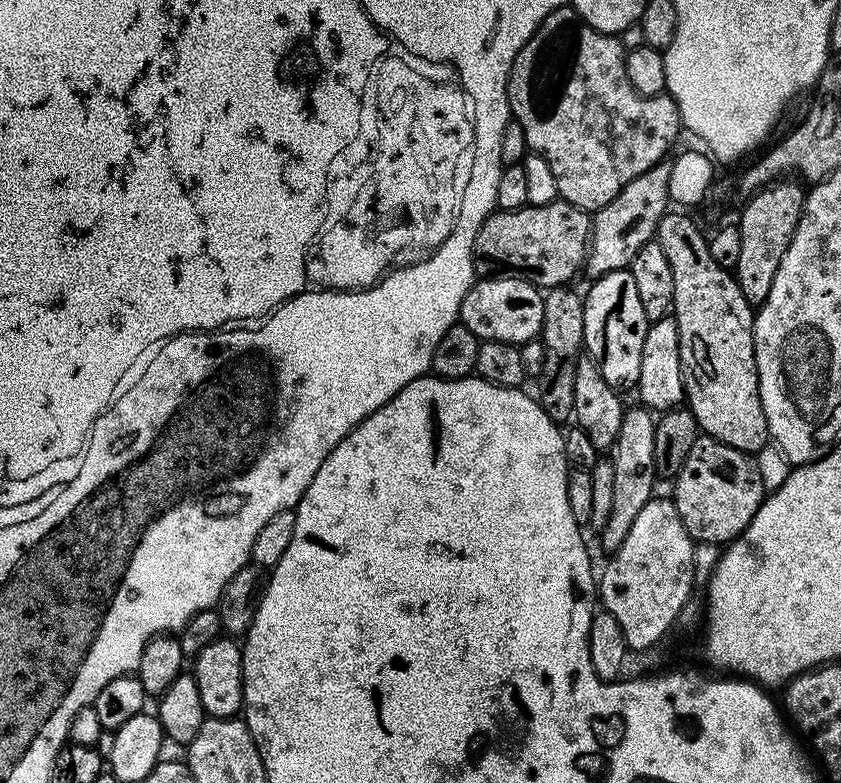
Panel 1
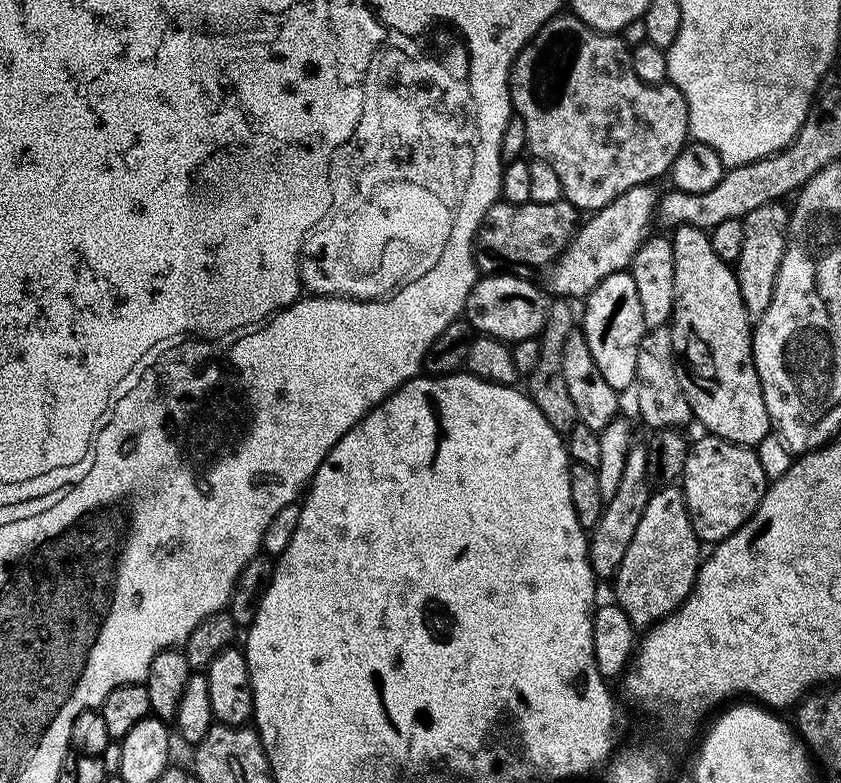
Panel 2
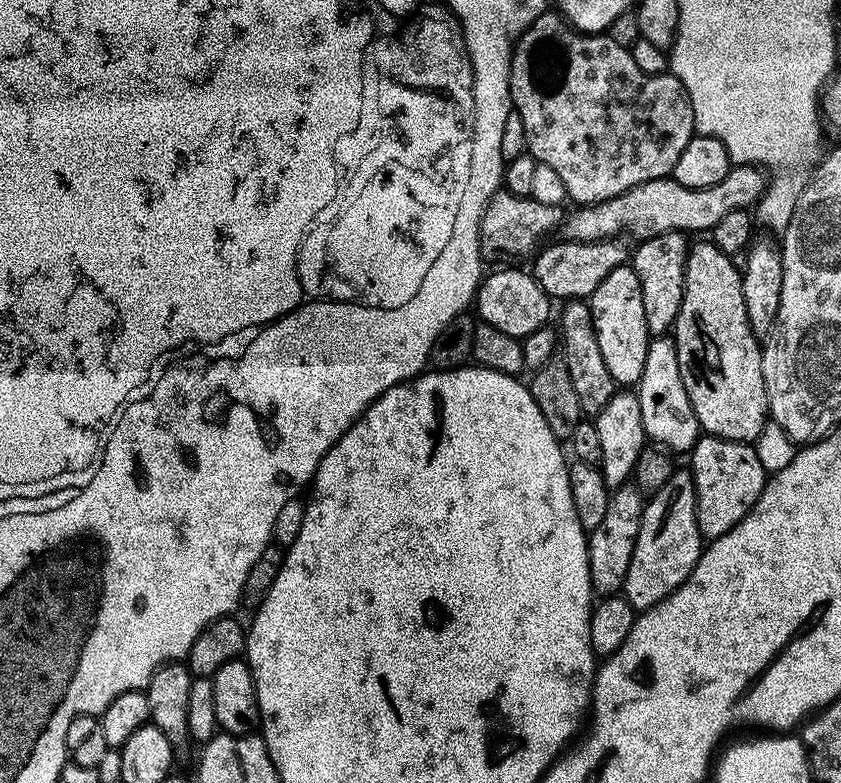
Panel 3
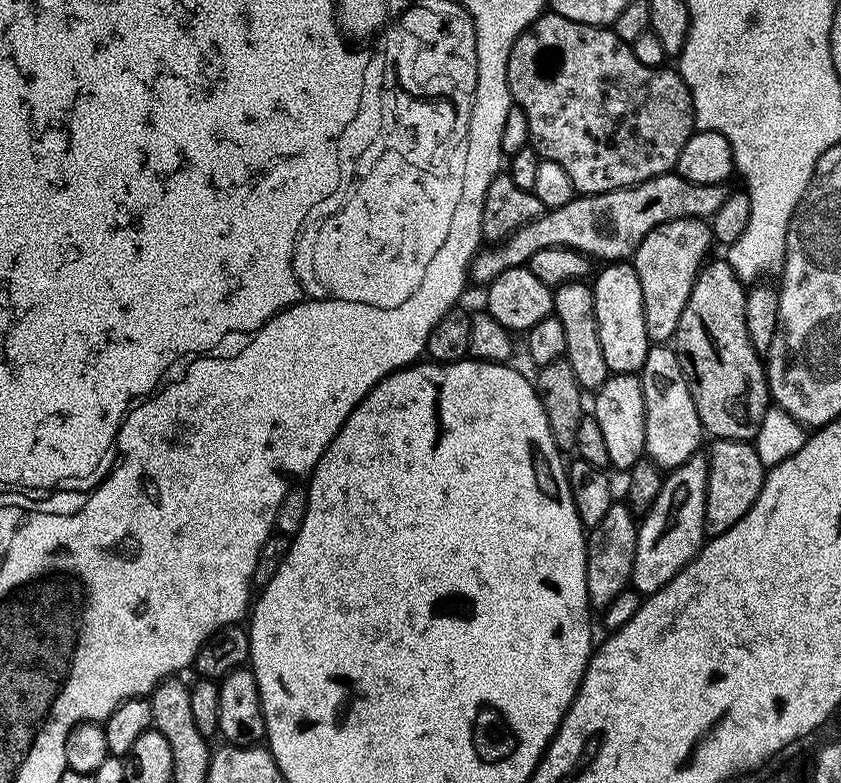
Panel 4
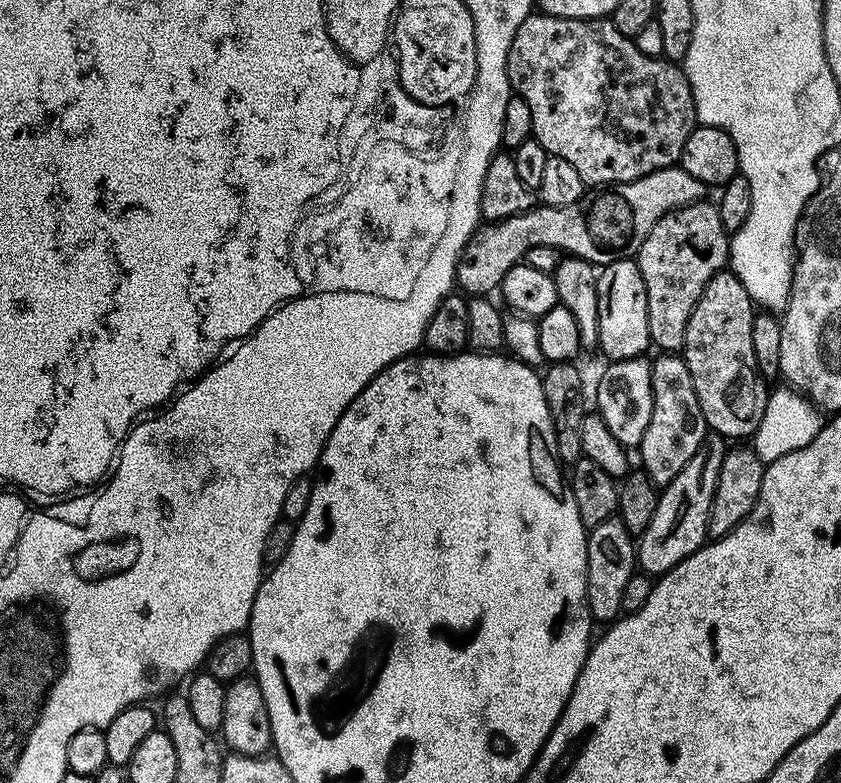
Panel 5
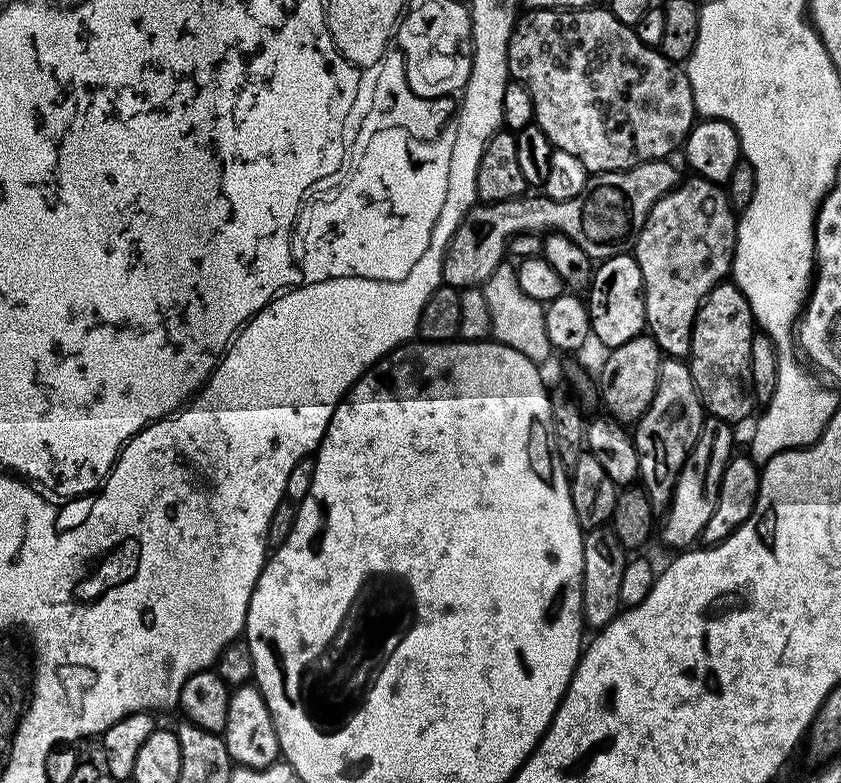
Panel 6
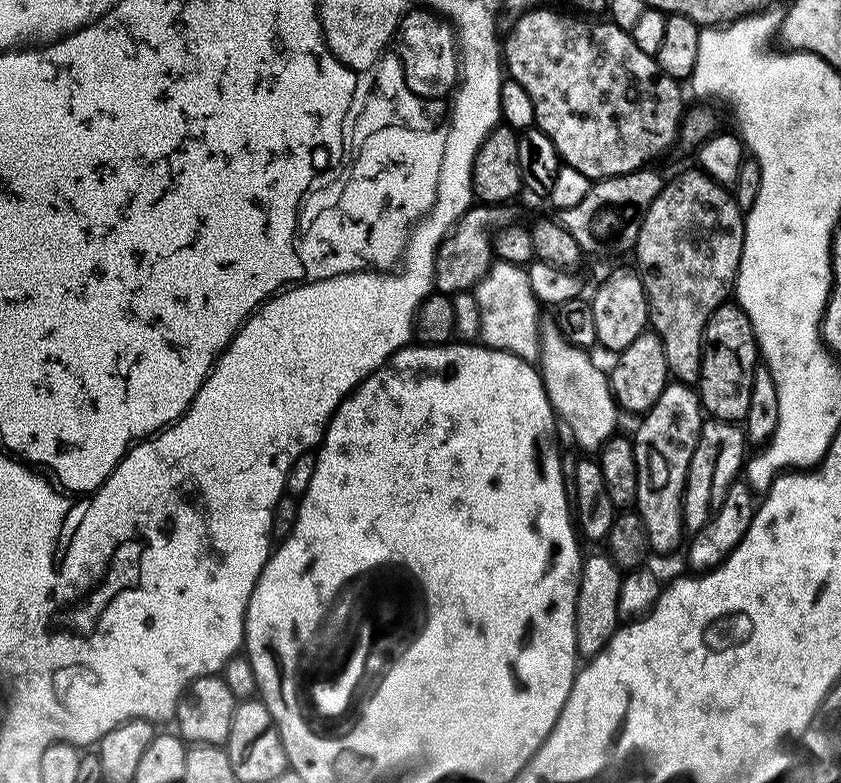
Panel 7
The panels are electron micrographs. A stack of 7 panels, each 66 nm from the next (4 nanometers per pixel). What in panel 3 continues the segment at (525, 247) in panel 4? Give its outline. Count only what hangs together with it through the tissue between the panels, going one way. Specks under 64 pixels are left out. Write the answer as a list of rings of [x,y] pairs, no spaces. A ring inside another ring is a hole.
[[[737,163],[729,167],[728,172],[714,186],[691,188],[682,186],[676,180],[647,180],[645,184],[626,190],[621,196],[610,198],[606,202],[573,207],[562,221],[564,240],[576,240],[578,243],[593,243],[596,240],[611,240],[619,237],[620,231],[637,236],[637,241],[649,240],[652,236],[661,236],[667,232],[704,234],[721,221],[726,214],[740,209],[751,209],[764,195],[766,176],[755,164]]]

